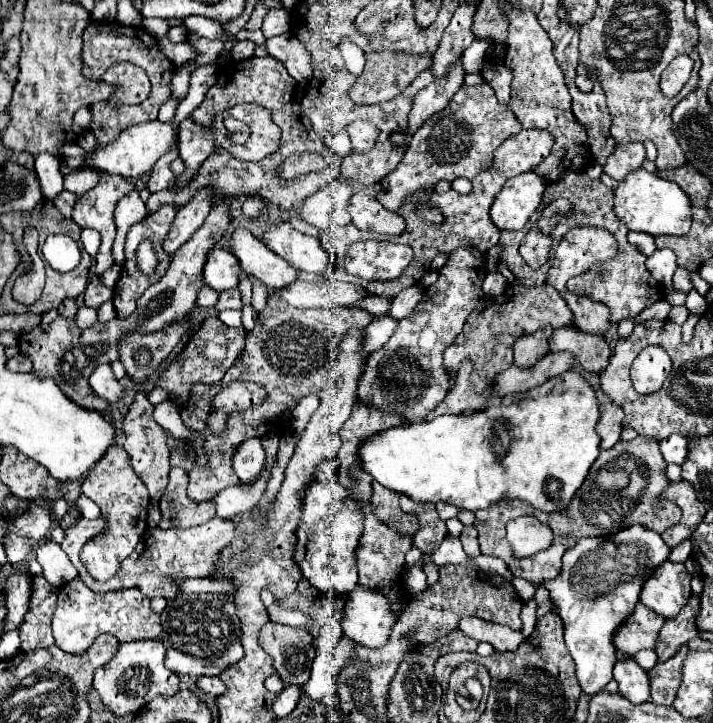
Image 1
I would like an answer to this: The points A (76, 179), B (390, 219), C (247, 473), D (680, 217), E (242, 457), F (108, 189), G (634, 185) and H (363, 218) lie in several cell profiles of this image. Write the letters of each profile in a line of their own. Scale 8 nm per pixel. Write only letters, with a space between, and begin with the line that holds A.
A
B H
C E
D G
F

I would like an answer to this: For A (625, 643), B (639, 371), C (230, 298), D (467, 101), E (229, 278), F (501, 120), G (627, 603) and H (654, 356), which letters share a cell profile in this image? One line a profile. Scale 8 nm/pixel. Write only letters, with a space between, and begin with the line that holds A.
A
B H
C
D F
E
G

